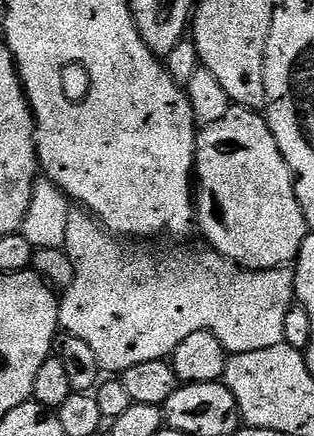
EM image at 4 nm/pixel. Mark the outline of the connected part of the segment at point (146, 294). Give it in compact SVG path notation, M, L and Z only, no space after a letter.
M82 208L72 209L65 240L75 279L62 291L63 298L61 294L58 299L59 329L77 336L77 340L85 340L104 371L122 372L147 360L170 359L185 336L202 330L212 330L228 355L257 352L283 342L285 316L296 301L295 276L290 269L245 270L210 248L167 250L164 254L155 250L130 250Z

